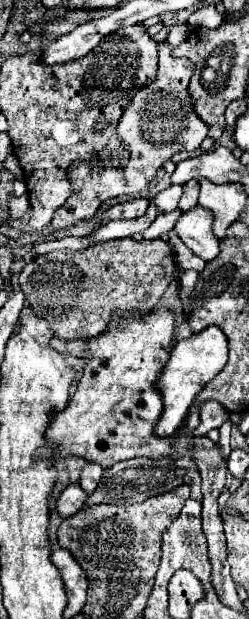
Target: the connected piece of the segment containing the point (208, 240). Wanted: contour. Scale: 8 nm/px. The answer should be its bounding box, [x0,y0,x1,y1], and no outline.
[174,205,220,261]

